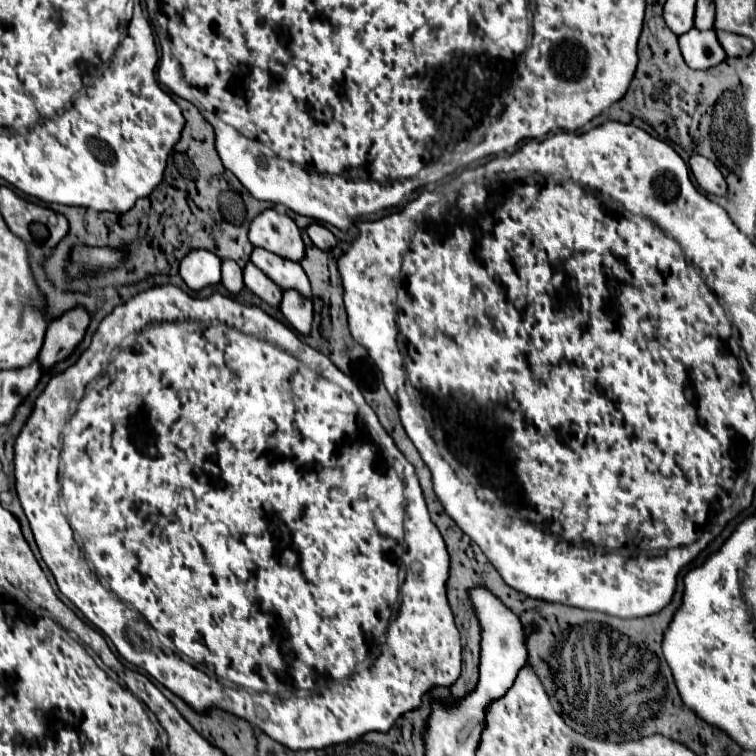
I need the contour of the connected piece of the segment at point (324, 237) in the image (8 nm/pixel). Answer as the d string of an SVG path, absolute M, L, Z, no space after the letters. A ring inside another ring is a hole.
M312 223L308 229L306 229L308 237L312 239L312 243L322 249L322 251L330 251L336 247L336 237L324 227L324 225L318 225L318 223Z

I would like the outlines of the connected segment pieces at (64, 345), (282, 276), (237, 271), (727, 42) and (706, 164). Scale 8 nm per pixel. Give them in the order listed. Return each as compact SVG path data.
M82 305L62 313L50 323L40 351L40 363L44 369L50 369L54 363L66 359L76 349L76 345L84 339L88 323L90 313Z
M254 247L250 261L260 267L272 281L276 281L276 285L280 285L280 289L296 289L300 291L304 297L310 297L310 281L304 275L302 267L296 261L284 259L276 253L270 253L266 249Z
M222 261L222 283L230 293L238 293L242 283L242 269L234 261Z
M716 31L716 33L718 33L718 41L724 47L728 57L746 57L746 55L750 55L754 51L752 39L740 37L736 33L732 35L732 33L726 33L726 31Z
M692 155L690 157L690 169L706 193L726 195L726 181L712 161L708 161L702 155Z

